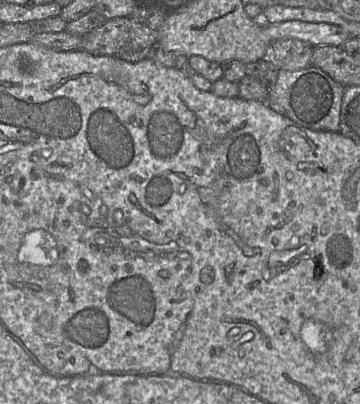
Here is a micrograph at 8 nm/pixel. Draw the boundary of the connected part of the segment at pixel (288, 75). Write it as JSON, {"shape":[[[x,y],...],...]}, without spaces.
{"shape":[[[315,66],[296,71],[279,69],[277,81],[269,90],[267,104],[275,112],[308,129],[339,132],[344,90],[342,84]]]}

